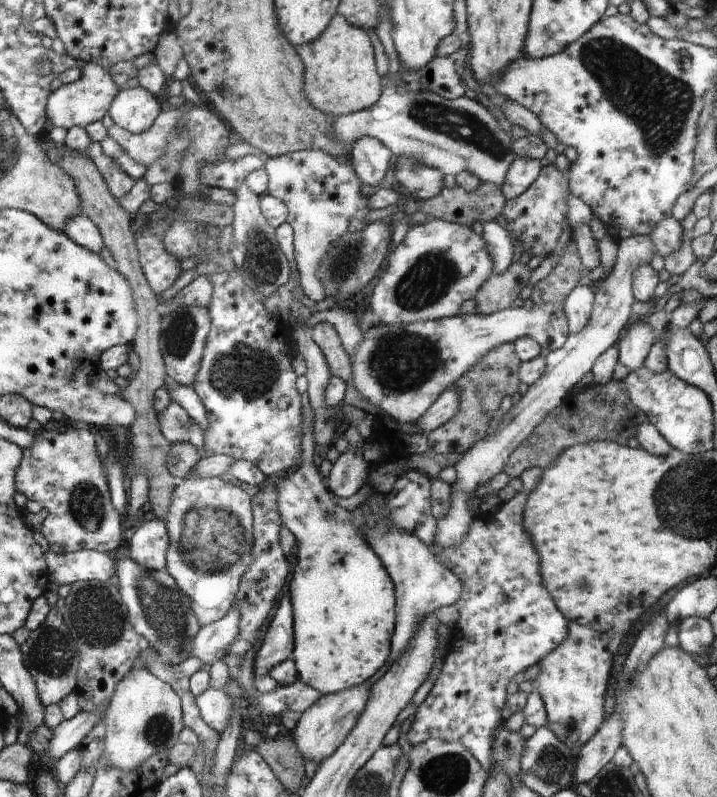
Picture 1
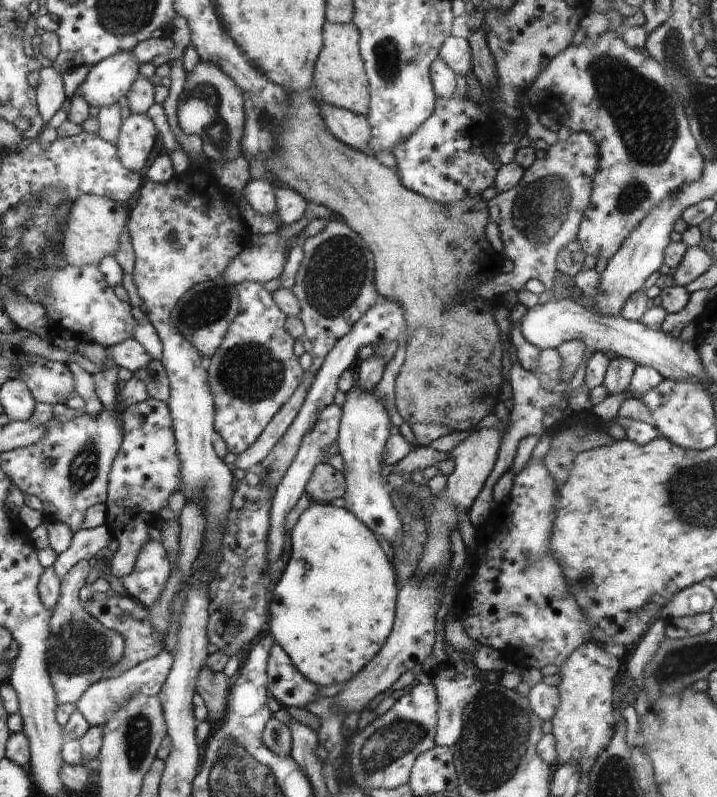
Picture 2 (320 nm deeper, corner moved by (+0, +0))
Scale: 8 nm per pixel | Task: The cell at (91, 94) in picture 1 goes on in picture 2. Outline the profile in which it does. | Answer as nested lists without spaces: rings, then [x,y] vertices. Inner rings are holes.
[[[132,51],[116,53],[91,67],[87,78],[78,87],[78,93],[84,96],[94,112],[98,108],[110,106],[116,103],[116,100],[120,100],[122,96],[126,96],[126,92],[130,90],[130,86],[137,78],[138,62]]]

